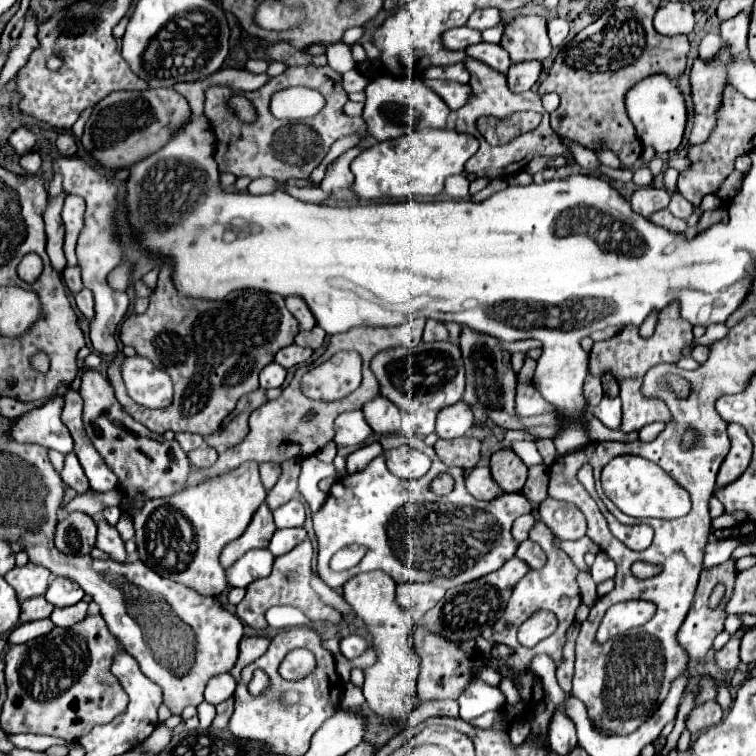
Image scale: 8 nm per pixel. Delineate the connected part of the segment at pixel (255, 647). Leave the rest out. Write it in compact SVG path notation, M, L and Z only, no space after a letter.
M246 636L240 640L240 654L238 654L238 660L234 664L234 668L230 670L230 674L238 680L240 678L240 670L244 666L248 666L250 662L254 662L256 658L260 658L266 648L268 648L270 640L266 636Z

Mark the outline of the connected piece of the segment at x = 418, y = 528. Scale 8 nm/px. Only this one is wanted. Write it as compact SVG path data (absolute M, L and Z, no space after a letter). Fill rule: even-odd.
M396 432L396 434L382 436L380 444L382 444L384 452L390 450L390 448L398 448L402 444L414 446L416 450L420 450L420 452L430 456L432 468L420 480L404 480L404 478L394 476L386 468L386 458L384 458L384 452L382 452L364 470L340 478L330 488L328 498L322 504L322 508L312 514L314 532L316 532L316 538L318 538L318 576L324 580L324 584L328 584L330 588L340 588L344 582L348 582L350 578L354 578L360 572L382 570L396 584L402 584L402 582L430 582L430 584L442 586L442 588L452 588L452 586L482 578L482 576L498 570L506 560L514 558L520 542L516 542L512 538L512 524L514 524L514 520L518 516L532 512L532 504L526 500L526 496L522 496L522 494L504 494L504 496L498 496L498 498L494 498L490 502L476 500L472 494L468 494L468 490L464 486L464 470L444 466L442 460L436 456L434 448L426 446L422 442L422 438L402 436L402 434ZM436 470L446 470L456 480L454 490L450 494L446 494L446 496L436 496L436 494L432 494L428 490L428 484L436 476ZM350 544L360 544L360 546L366 548L364 560L360 560L358 566L354 566L354 568L350 568L346 572L332 572L328 568L330 558L340 548L350 546Z

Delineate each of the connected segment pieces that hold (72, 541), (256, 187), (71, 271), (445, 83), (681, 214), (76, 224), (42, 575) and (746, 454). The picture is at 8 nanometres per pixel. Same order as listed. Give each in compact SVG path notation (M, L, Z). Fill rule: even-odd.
M70 512L56 526L54 546L70 556L90 554L96 546L96 522L88 514Z
M258 178L258 180L252 180L248 186L250 194L266 194L272 190L278 190L278 182L274 182L272 178Z
M72 266L72 268L64 268L62 272L62 278L64 278L64 284L68 286L70 292L78 292L82 290L82 276L80 276L80 266Z
M428 80L426 84L448 104L450 110L458 110L470 100L468 84L458 84L458 82L450 82L450 80Z
M678 192L676 194L672 194L672 202L670 202L670 210L672 210L672 214L674 216L678 216L678 218L688 218L690 214L694 214L694 208L692 208L692 204L688 204L688 200L684 200Z
M66 196L62 220L66 226L66 238L64 238L64 254L68 260L68 266L76 264L76 240L84 228L84 200L80 196Z
M24 564L24 566L14 566L6 576L6 582L16 590L18 600L24 602L34 596L42 596L48 588L50 572L44 566L38 564Z
M728 424L728 436L730 436L732 448L730 448L724 464L720 466L718 486L726 486L730 482L734 482L746 470L746 466L752 458L752 442L740 424Z

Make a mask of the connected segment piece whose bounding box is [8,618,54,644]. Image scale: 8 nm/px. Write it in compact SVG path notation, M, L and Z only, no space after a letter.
M44 618L44 620L36 620L36 622L26 622L26 624L20 624L16 626L10 636L8 636L8 642L12 644L24 644L24 642L30 642L38 636L44 636L46 632L50 632L54 628L52 620Z

